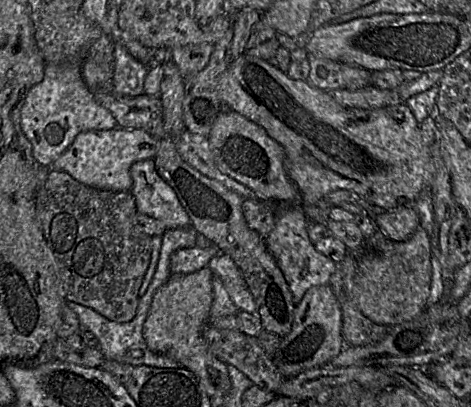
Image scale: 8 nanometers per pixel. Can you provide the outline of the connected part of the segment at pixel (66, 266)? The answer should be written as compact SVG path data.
M51 168L46 180L36 191L34 200L37 222L51 253L55 275L62 287L66 302L73 302L91 308L110 321L121 323L132 320L137 313L139 299L141 297L140 289L151 261L152 236L139 232L136 229L134 216L137 210L134 197L130 191L109 191L86 186L72 178L67 172Z

